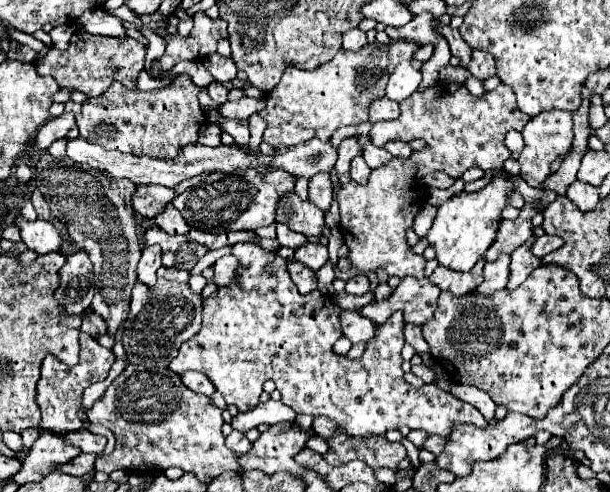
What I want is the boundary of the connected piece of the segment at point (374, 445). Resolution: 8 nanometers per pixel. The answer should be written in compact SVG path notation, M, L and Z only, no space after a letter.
M326 418L314 420L314 432L328 442L330 450L324 458L332 466L342 466L350 460L362 460L370 468L384 466L384 468L396 470L400 460L404 458L404 446L400 442L388 442L382 436L352 438L340 432L336 424Z

